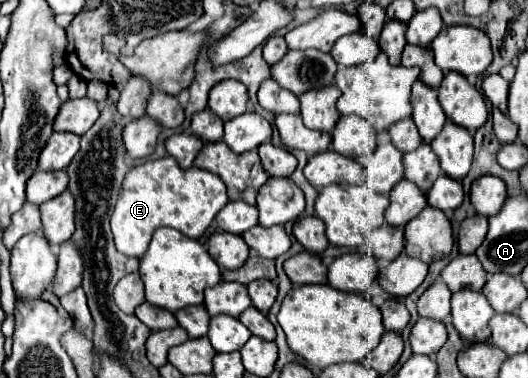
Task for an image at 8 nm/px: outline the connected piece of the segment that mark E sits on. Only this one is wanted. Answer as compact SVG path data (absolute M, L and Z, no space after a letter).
M171 156L147 160L133 166L123 180L117 206L111 216L115 246L125 256L141 258L151 242L153 232L161 226L173 226L185 236L199 238L227 202L227 190L217 174L199 170L195 166L181 170Z

